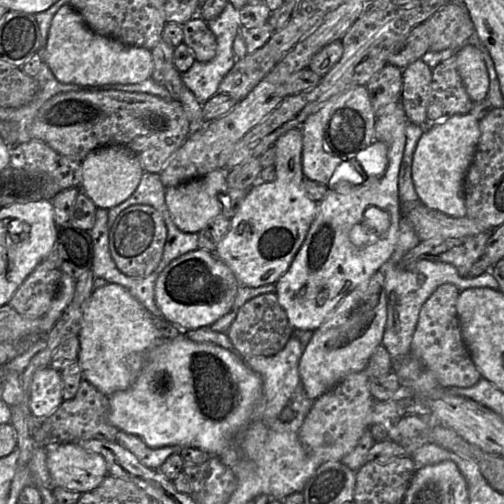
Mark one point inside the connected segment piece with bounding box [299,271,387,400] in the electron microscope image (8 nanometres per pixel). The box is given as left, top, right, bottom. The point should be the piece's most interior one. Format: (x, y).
(343, 344)

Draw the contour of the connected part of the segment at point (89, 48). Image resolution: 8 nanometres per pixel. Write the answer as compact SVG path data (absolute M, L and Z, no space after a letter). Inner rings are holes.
M70 4L62 6L52 18L43 61L59 82L81 86L141 83L151 78L154 67L150 50L96 33Z

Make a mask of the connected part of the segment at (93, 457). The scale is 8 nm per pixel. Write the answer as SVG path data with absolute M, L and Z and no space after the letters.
M73 442L48 449L47 467L53 487L81 494L98 487L108 475L106 462L101 455Z

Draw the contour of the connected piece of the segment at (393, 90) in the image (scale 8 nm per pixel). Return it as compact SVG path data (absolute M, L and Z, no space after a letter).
M387 64L366 85L376 117L384 114L388 104L401 100L403 69Z

